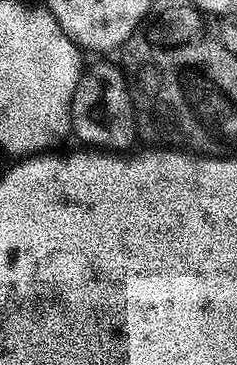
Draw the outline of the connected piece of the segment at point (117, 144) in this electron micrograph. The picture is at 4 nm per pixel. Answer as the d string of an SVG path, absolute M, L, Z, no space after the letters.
M98 59L95 65L87 64L83 68L82 78L76 83L76 91L72 95L70 127L73 136L78 136L83 146L103 151L126 151L136 141L134 100L130 97L125 72L115 62L114 66L106 60L110 59Z

